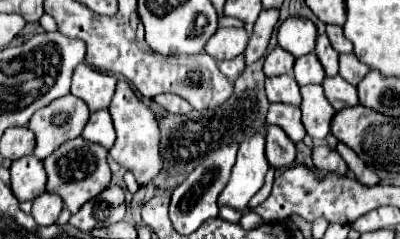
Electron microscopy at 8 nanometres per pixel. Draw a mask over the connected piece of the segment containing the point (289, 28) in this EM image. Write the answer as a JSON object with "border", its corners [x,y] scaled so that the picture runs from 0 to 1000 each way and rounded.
{"border":[[[720,75],[695,117],[695,184],[730,234],[775,226],[790,192],[790,109],[770,75]]]}

